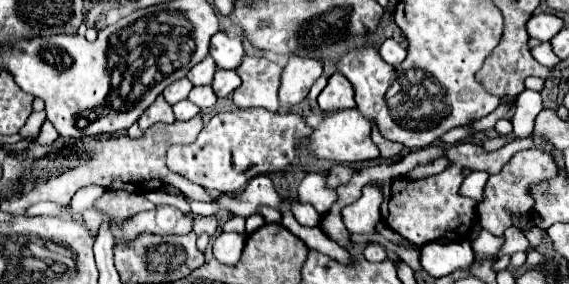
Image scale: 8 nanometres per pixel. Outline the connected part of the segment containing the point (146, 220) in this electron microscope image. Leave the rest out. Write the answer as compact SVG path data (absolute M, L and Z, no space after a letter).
M157 206L151 212L141 212L129 220L125 220L121 226L111 222L115 230L117 242L127 242L131 238L137 238L141 232L151 234L189 234L191 232L191 220L183 216L173 206Z

